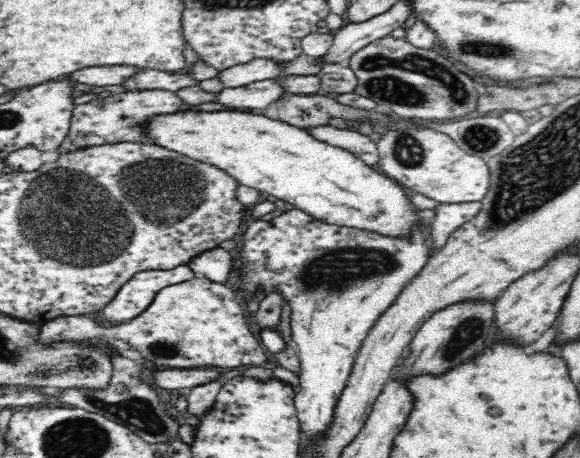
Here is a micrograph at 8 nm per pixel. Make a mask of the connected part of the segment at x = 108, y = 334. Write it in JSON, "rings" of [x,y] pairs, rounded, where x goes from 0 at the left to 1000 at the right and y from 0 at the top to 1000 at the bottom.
{"rings":[[[336,605],[334,609],[316,614],[310,618],[310,622],[293,622],[293,627],[279,631],[272,644],[267,644],[262,666],[259,666],[259,670],[255,670],[248,683],[241,683],[241,688],[234,690],[222,703],[200,707],[191,714],[172,712],[152,690],[110,690],[90,697],[90,701],[79,703],[69,712],[69,723],[62,747],[83,753],[103,747],[138,747],[145,745],[147,740],[159,745],[179,742],[186,747],[193,745],[195,740],[207,740],[207,745],[216,745],[219,749],[221,760],[241,766],[241,771],[245,771],[245,779],[248,779],[252,788],[259,788],[259,793],[269,793],[269,797],[286,797],[286,801],[348,801],[348,797],[369,797],[369,801],[390,801],[390,806],[400,806],[400,801],[414,801],[414,797],[424,797],[431,801],[448,799],[455,797],[455,793],[467,790],[474,793],[476,801],[476,788],[462,784],[459,777],[459,764],[452,762],[452,753],[445,749],[445,740],[441,740],[441,736],[438,736],[434,729],[434,723],[428,718],[428,710],[424,710],[424,697],[421,697],[421,683],[417,681],[417,670],[414,670],[410,648],[407,646],[407,635],[397,629],[393,622],[388,624],[386,620],[374,620],[372,616],[366,616],[353,605]]]}

